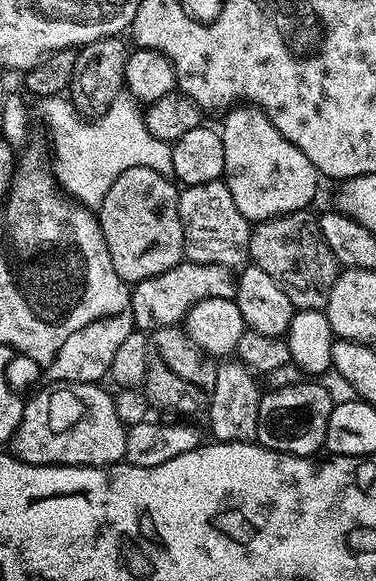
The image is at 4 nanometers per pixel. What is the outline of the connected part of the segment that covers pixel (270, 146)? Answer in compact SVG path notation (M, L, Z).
M236 107L223 119L221 132L225 147L225 167L222 180L227 182L229 195L233 195L233 203L237 203L237 211L241 211L247 221L258 223L306 210L321 182L321 174L313 167L313 163L309 163L309 159L305 159L305 155L293 147L293 143L289 143L289 139L285 139L277 127L273 127L271 120L258 107Z

